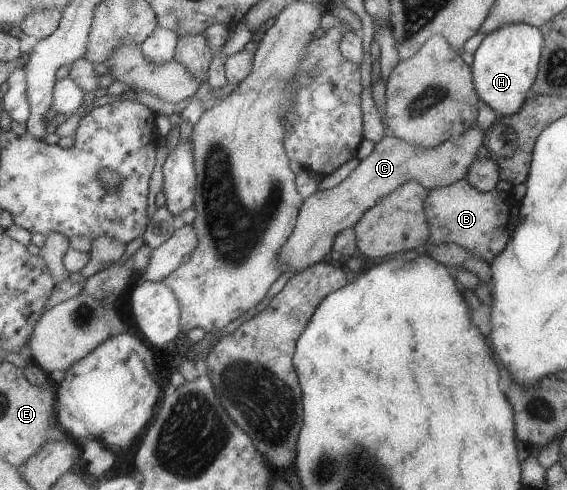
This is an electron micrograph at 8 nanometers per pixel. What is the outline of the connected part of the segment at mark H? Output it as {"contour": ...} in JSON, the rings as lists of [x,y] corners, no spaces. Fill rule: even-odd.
{"contour":[[[525,23],[503,25],[485,35],[473,53],[475,92],[498,118],[515,116],[523,108],[525,94],[537,78],[541,46],[544,46],[541,33],[541,29]]]}

